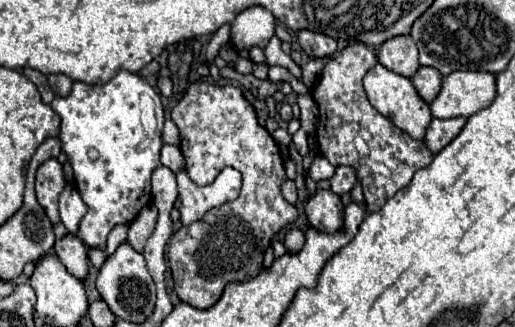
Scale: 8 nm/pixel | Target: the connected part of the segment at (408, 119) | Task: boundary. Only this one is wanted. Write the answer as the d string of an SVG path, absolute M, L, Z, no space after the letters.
M375 64L363 78L363 88L367 92L367 98L371 102L371 106L385 118L389 118L399 130L407 132L411 138L415 140L423 140L425 136L425 130L431 122L431 110L429 110L429 104L423 102L415 90L415 86L409 82L409 78L405 76L399 76L391 70L387 70L385 66L381 64Z

